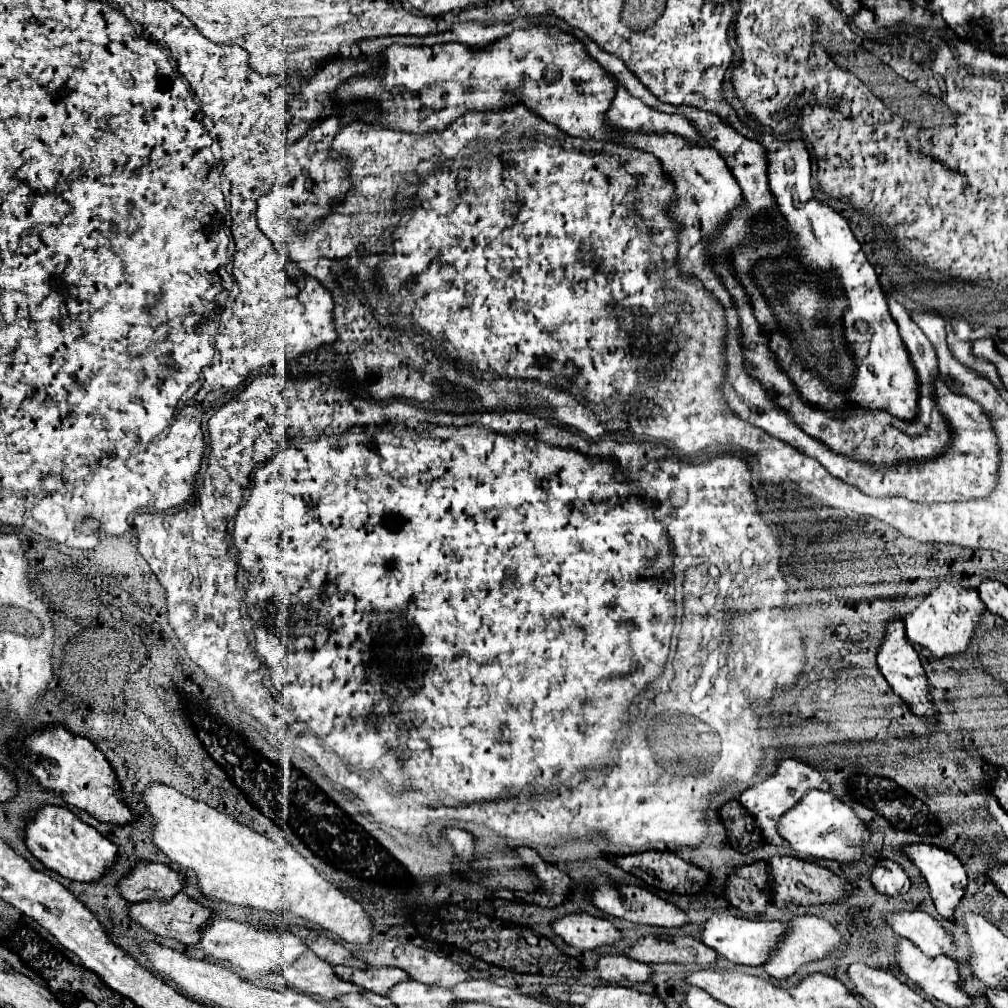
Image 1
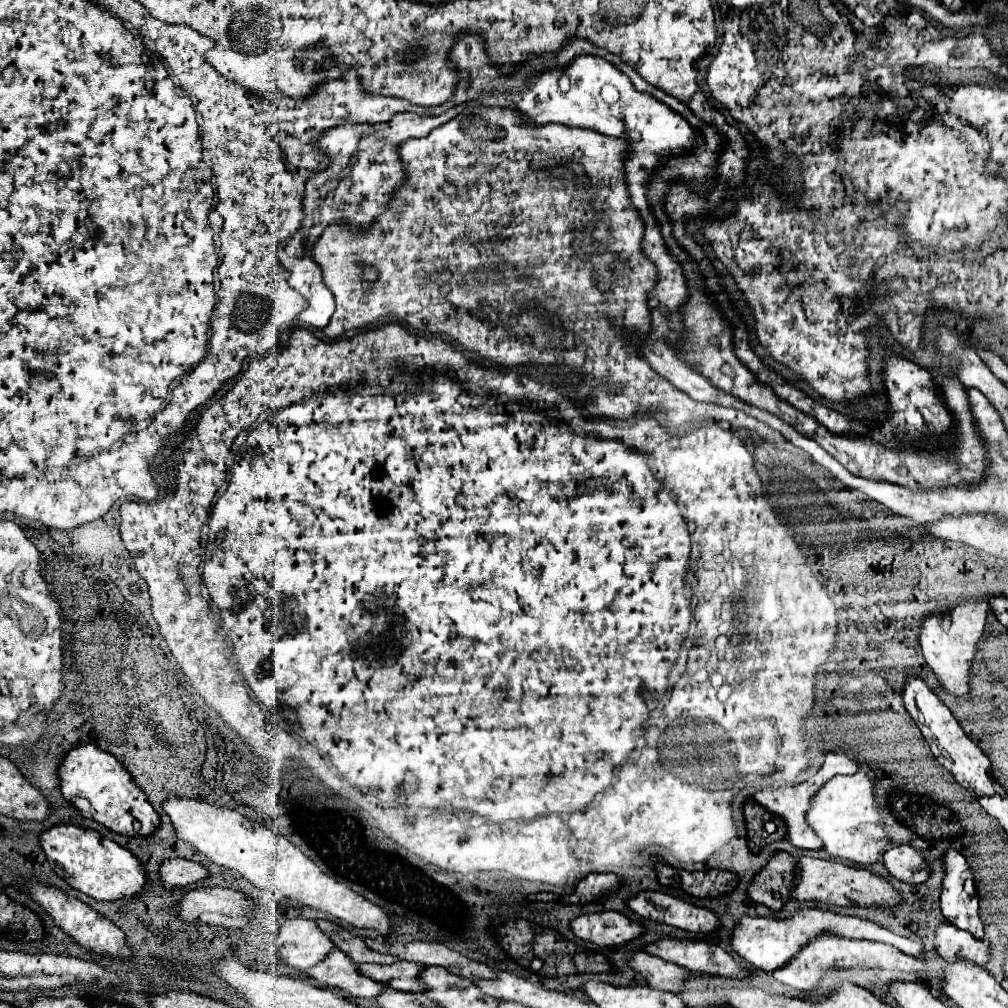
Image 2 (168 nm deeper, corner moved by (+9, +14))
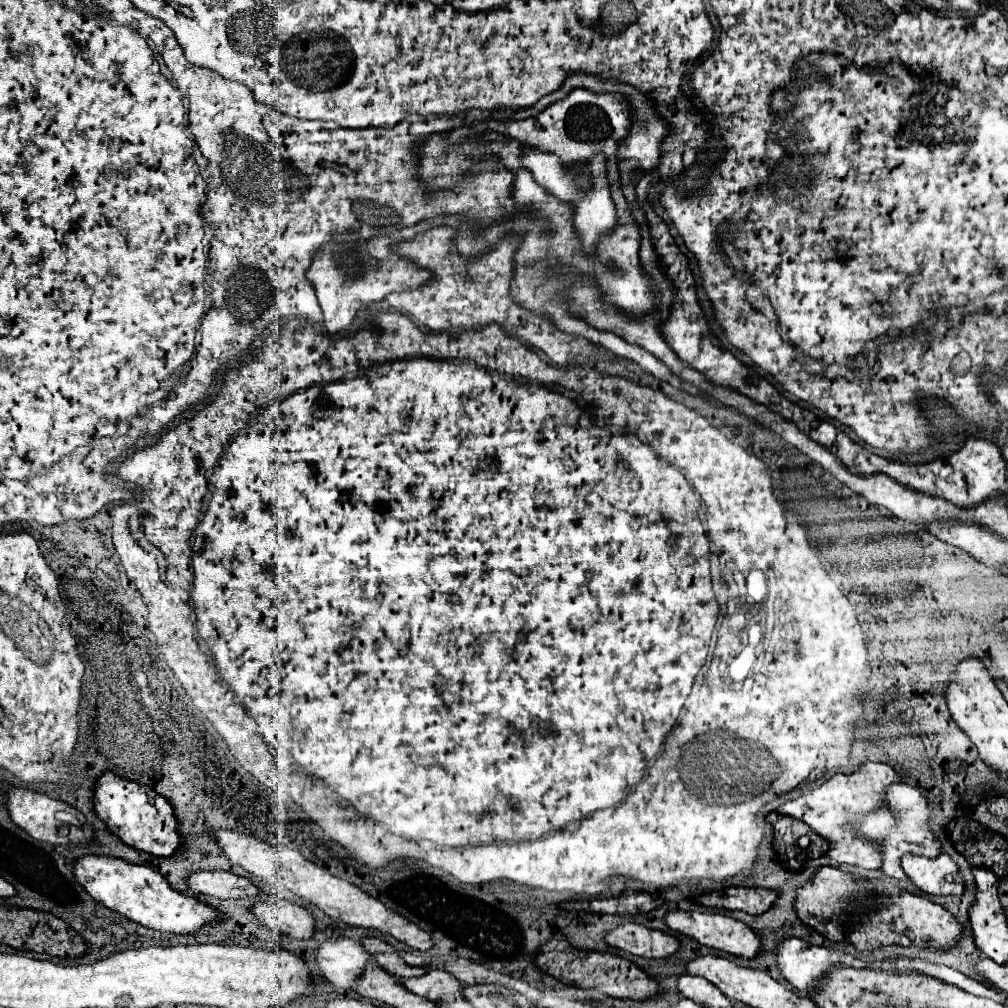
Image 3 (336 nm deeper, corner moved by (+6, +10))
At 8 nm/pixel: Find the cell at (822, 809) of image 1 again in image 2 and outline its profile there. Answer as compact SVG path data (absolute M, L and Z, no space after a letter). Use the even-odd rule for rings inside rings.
M859 771L855 775L837 775L833 777L811 801L811 809L807 813L809 825L825 843L825 851L833 857L857 863L857 865L873 865L881 861L881 855L891 843L891 837L883 829L879 807L875 801L875 781Z

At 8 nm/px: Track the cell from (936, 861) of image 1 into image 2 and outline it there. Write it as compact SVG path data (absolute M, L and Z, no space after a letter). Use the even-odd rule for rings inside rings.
M949 851L943 857L945 879L941 891L941 911L945 919L957 929L969 931L975 939L983 939L983 923L979 919L979 897L973 897L969 885L973 885L973 873L965 857L957 851Z

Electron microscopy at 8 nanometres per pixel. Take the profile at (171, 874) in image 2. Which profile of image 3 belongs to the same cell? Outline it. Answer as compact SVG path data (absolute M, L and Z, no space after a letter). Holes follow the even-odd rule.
M196 871L188 875L186 883L194 893L210 895L216 899L256 897L260 893L252 881L228 871Z

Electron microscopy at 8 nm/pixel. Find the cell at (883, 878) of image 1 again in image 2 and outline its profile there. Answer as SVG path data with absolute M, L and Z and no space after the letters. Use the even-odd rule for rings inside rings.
M897 845L887 849L883 855L883 861L895 879L911 885L925 883L931 875L925 855L913 845Z

